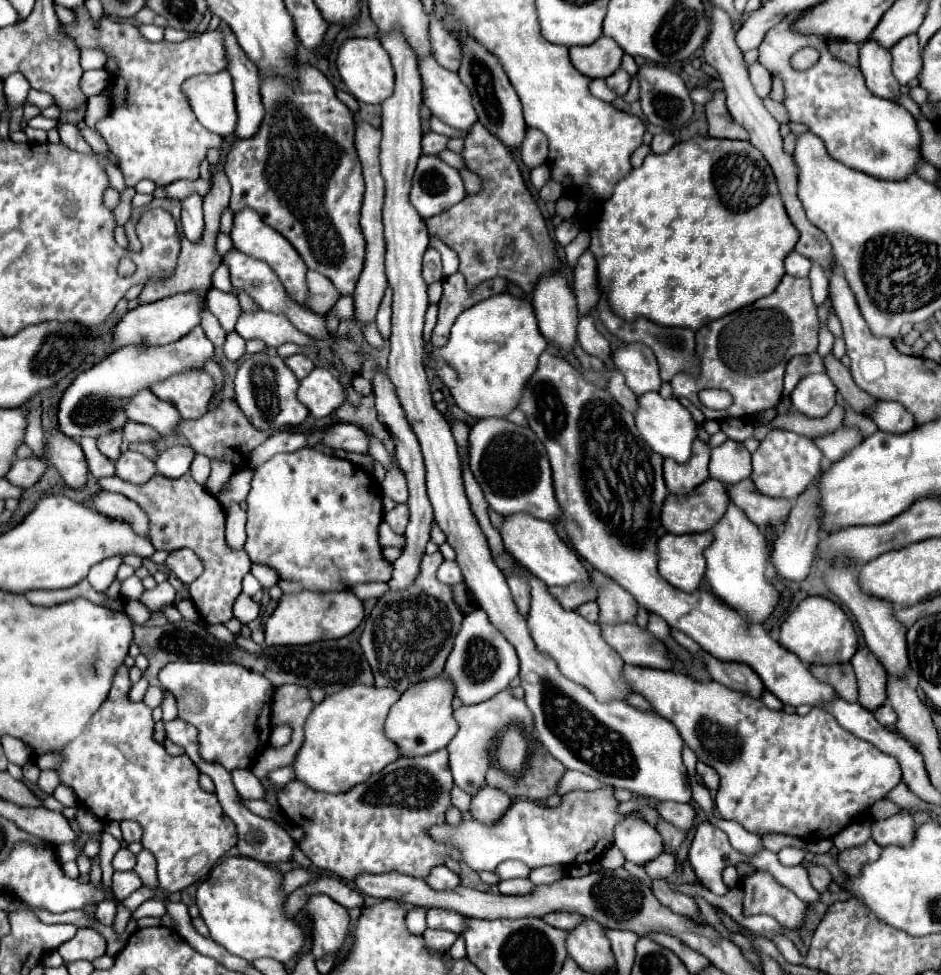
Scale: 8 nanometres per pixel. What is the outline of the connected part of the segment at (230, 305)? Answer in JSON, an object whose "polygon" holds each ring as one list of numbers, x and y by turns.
{"polygon":[[210,288,208,290,208,296,206,296,206,306,218,318,220,326,226,332,232,332,234,330,234,324,236,324,236,320,240,316,240,304,238,304,236,296,226,294,226,292,220,292,216,288]]}

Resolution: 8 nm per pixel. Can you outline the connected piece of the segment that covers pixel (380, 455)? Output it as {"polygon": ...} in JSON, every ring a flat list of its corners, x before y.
{"polygon":[[370,436,370,448,368,448,368,454,374,458,374,460,378,460,378,462,382,462,382,466,384,468,388,468,388,464,390,464,390,456,388,456,388,452,384,450,384,444,378,440,378,438,374,438,374,436]]}

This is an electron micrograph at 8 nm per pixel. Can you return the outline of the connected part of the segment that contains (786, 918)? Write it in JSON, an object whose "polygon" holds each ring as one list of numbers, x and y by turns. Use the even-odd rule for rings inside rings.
{"polygon":[[756,872,748,880,740,880,744,888,744,916,768,914,782,926,796,928,804,920,806,904,786,886,776,882,768,872]]}

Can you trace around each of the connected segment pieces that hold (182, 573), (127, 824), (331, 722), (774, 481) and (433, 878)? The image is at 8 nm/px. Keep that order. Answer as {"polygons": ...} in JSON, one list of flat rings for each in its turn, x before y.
{"polygons":[[[184,548,184,550,174,550,168,558,166,558,166,566,170,568,170,572,174,576,178,576,184,584,192,584,202,572,202,560,198,558,196,552]],[[124,820,120,822,120,828,122,828,122,834,124,834,124,840,130,844,130,842,140,842,140,824,132,822,132,820]],[[354,684,316,704,306,720,306,738,294,760,296,778,314,790,348,792,372,774,378,774,388,762,400,758,400,748,384,734,388,710,398,700,398,694,400,692,396,688]],[[770,430,768,436,760,442,758,450,752,454,752,482,756,490,770,498,798,498,822,472,824,454,814,444,814,440,788,432,788,430]],[[436,866,430,876,426,876,426,882,432,890,454,890,460,886,460,878,446,866]]]}

